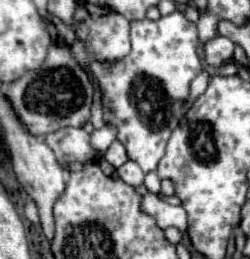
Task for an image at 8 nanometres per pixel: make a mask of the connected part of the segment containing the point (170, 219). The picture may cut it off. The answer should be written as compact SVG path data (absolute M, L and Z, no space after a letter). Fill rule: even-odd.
M147 192L141 200L141 212L149 214L155 218L157 226L161 226L163 230L169 226L175 226L181 234L187 232L187 214L181 206L171 206L165 200L159 200L155 194Z

